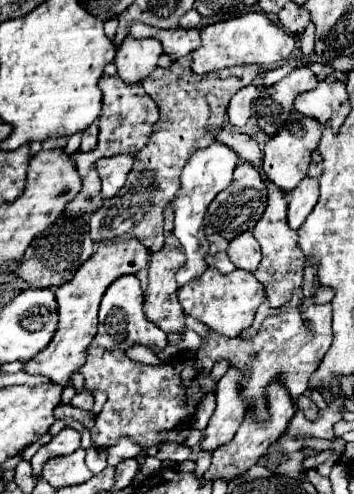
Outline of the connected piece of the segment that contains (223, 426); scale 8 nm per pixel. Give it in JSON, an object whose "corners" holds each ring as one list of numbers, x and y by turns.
{"corners":[[230,366,228,372,220,378,216,396,218,406,206,426,202,450,216,450,218,446,230,442,230,438,236,434,238,426,242,424,242,418,246,414,246,400,242,398,242,382,244,370,238,370,236,366]]}

